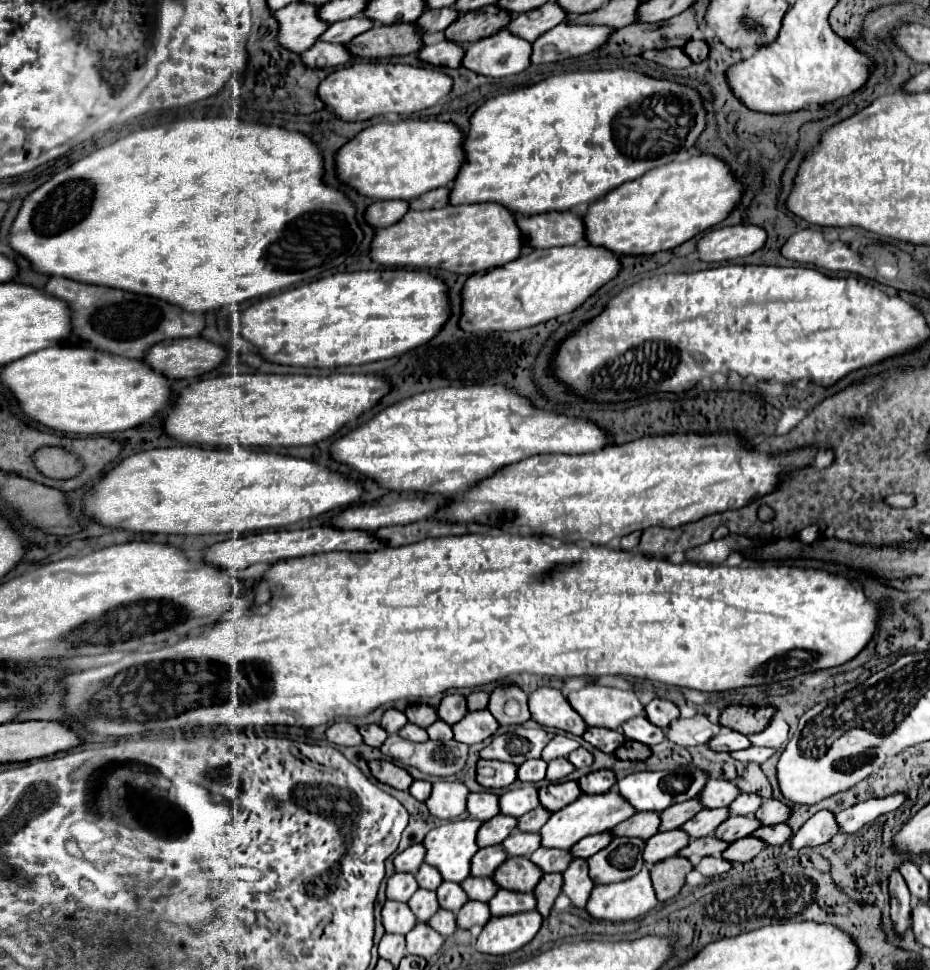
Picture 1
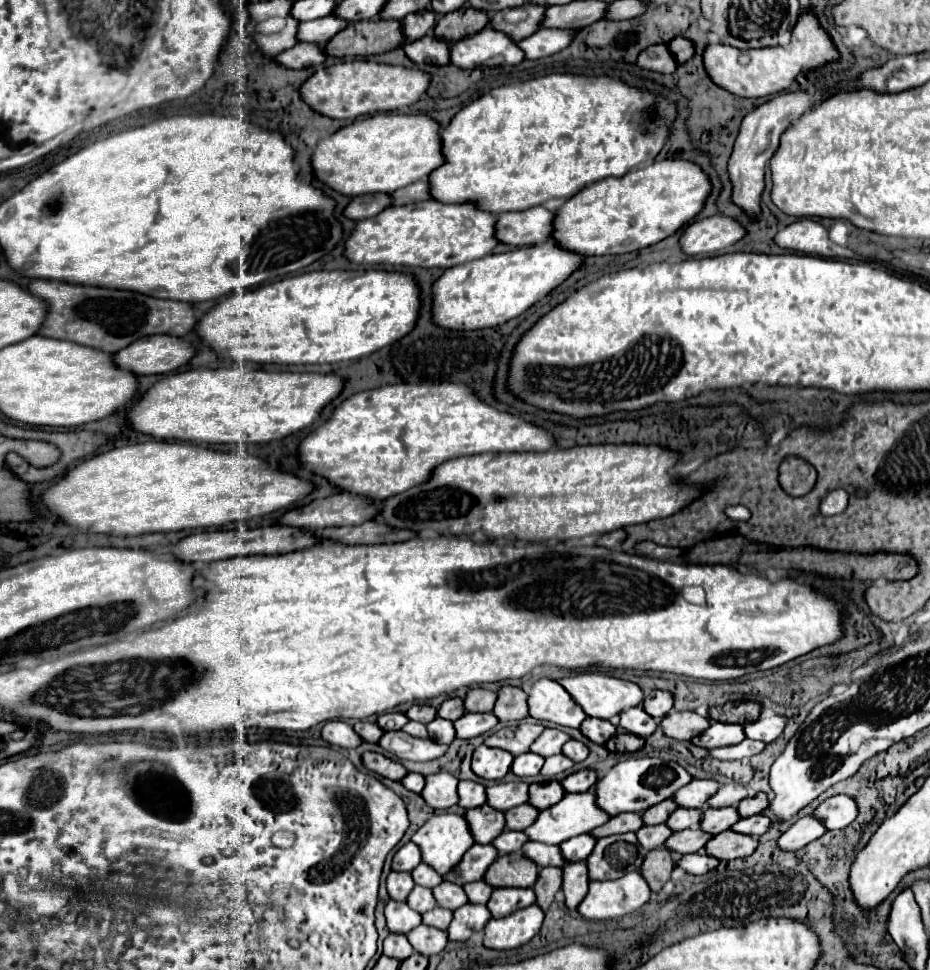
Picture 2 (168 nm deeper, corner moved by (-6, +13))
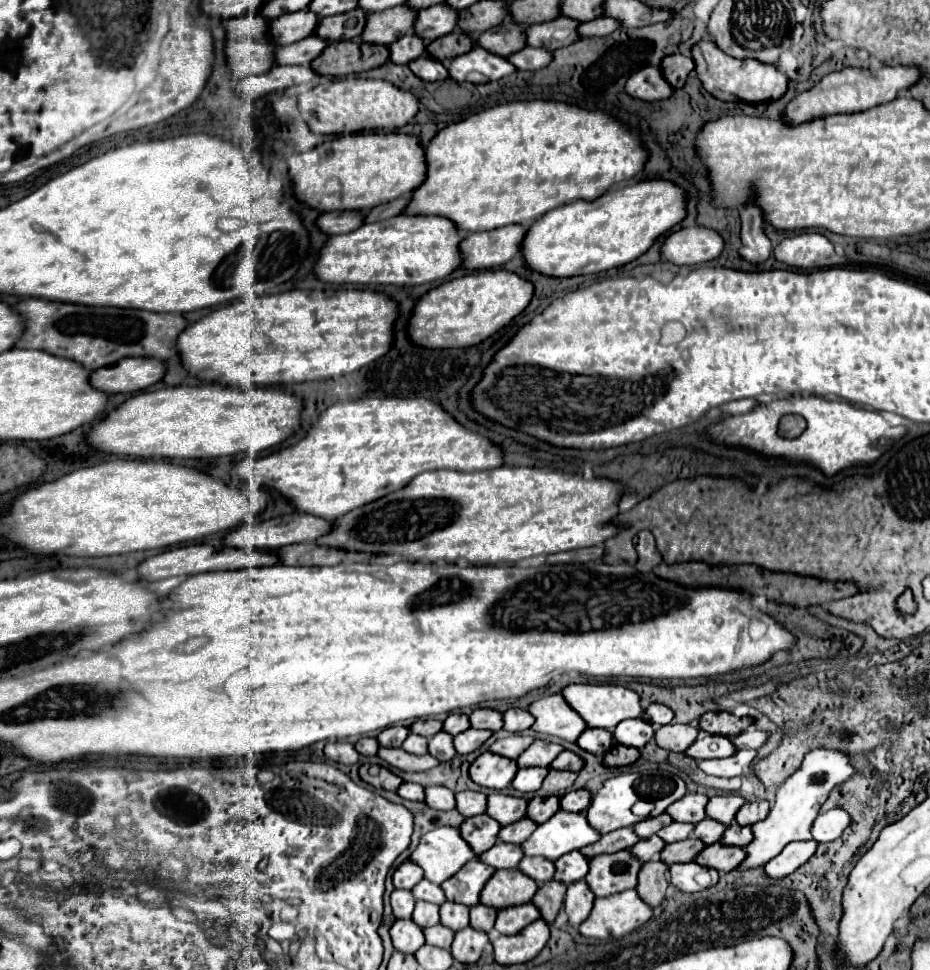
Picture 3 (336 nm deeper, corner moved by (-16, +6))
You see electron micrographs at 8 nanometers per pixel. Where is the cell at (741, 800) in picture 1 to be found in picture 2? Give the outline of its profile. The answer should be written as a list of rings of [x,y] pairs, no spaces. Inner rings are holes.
[[[724,784],[718,788],[718,792],[714,796],[710,796],[708,800],[708,806],[710,808],[726,808],[726,806],[736,806],[742,798],[746,798],[746,790],[744,786],[738,786],[738,784]]]

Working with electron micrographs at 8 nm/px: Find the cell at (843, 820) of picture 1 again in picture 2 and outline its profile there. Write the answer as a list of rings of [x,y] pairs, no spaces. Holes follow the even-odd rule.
[[[832,796],[824,800],[812,812],[812,816],[816,820],[822,820],[826,830],[842,830],[850,822],[854,822],[854,818],[858,816],[858,806],[850,796]]]

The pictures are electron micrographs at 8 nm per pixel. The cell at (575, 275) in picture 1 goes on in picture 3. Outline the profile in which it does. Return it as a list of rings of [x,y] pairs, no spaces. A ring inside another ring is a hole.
[[[480,271],[470,273],[434,287],[414,307],[408,333],[416,345],[430,349],[472,347],[506,327],[520,315],[534,297],[534,283],[514,271]]]

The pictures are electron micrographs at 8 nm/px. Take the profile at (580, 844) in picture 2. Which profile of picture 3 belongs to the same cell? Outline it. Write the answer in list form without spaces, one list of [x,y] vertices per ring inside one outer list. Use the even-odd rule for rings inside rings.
[[[570,851],[568,855],[562,855],[556,861],[556,875],[554,877],[558,881],[564,881],[566,885],[580,881],[588,873],[588,861],[590,859],[586,855],[582,855],[580,851]]]

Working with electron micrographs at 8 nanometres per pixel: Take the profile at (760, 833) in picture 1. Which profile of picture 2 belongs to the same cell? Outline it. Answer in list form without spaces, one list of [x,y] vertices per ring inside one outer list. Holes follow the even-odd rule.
[[[756,814],[756,816],[750,816],[750,818],[738,820],[738,824],[734,824],[734,828],[730,828],[730,830],[740,832],[740,834],[750,834],[750,836],[760,836],[768,828],[770,828],[770,820],[764,814]]]

